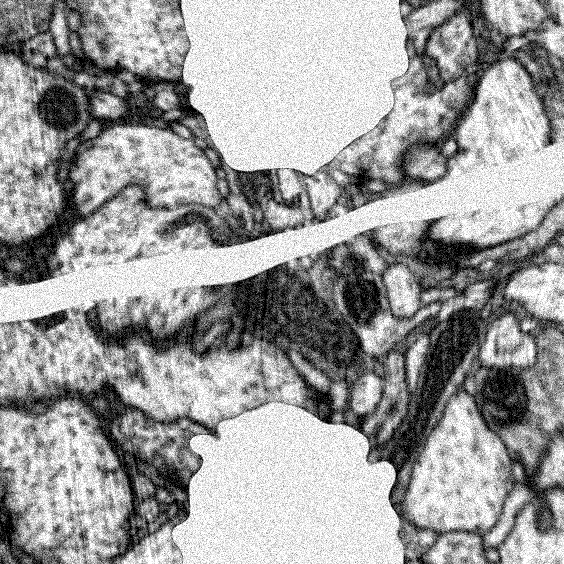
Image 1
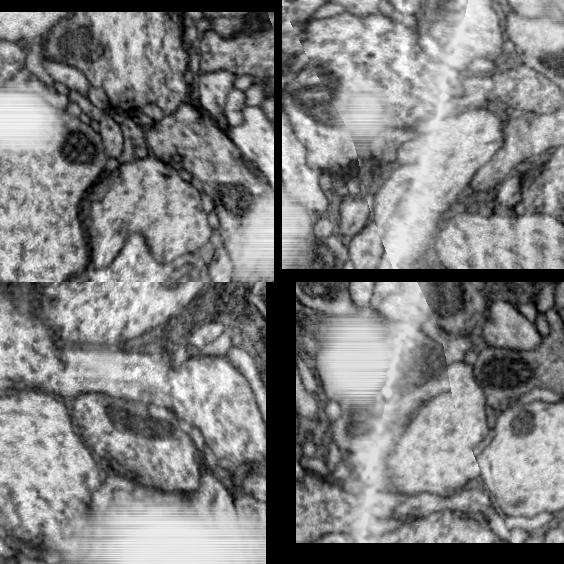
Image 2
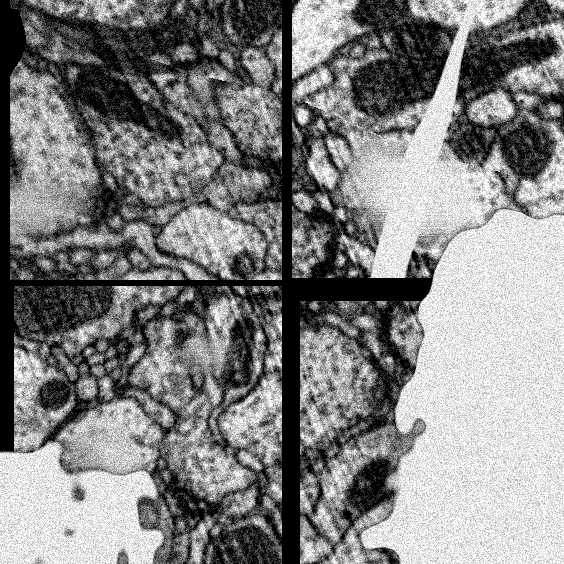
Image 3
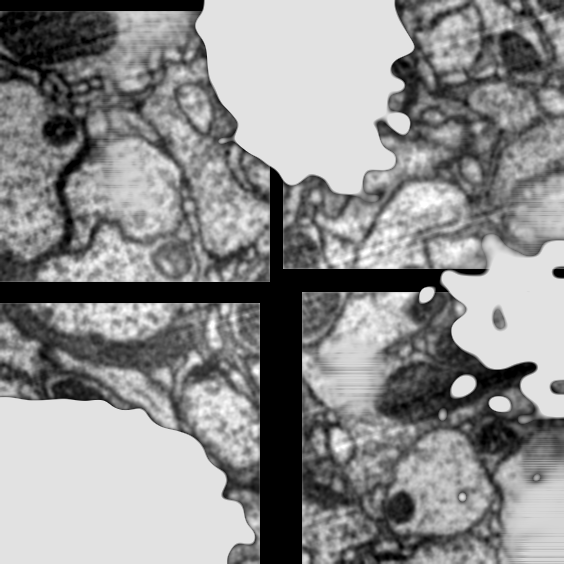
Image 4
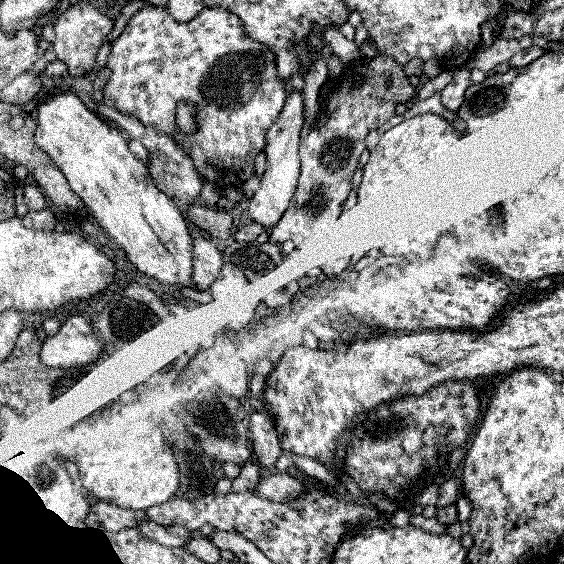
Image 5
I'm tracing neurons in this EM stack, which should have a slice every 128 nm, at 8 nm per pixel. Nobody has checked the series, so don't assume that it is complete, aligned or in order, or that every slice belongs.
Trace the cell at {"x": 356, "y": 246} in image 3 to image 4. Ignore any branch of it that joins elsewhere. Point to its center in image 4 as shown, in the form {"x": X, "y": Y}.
{"x": 383, "y": 548}

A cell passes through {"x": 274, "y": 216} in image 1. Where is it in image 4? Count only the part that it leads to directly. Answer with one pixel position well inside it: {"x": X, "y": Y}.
{"x": 231, "y": 219}

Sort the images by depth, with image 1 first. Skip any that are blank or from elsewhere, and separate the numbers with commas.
1, 5, 2, 4, 3

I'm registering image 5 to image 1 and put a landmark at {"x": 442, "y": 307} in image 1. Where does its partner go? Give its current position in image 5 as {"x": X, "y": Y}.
{"x": 149, "y": 293}

